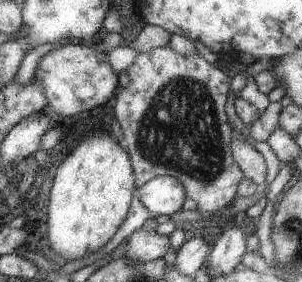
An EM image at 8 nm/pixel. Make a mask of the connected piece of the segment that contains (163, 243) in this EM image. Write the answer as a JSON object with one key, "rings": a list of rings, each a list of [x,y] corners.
{"rings":[[[141,227],[127,238],[127,251],[124,254],[128,265],[148,263],[162,258],[170,249],[170,239],[155,230]]]}

